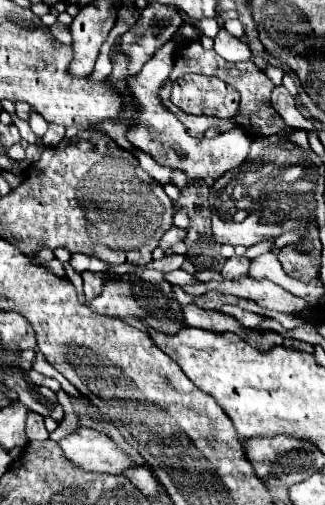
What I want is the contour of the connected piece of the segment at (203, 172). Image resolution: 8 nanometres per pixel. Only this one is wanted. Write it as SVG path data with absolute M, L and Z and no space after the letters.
M171 40L169 44L165 44L165 48L161 48L161 52L157 52L157 56L153 56L153 60L149 60L149 64L145 64L145 68L141 70L141 76L127 78L129 92L139 106L139 116L127 128L127 140L141 152L153 156L153 160L157 164L183 170L189 180L205 180L205 178L217 180L219 176L223 176L231 170L237 170L247 160L253 140L239 126L233 126L231 130L227 130L215 138L199 140L199 138L189 136L185 126L173 116L173 112L169 112L163 106L163 102L157 96L159 88L171 74L173 60L175 60L175 42Z

